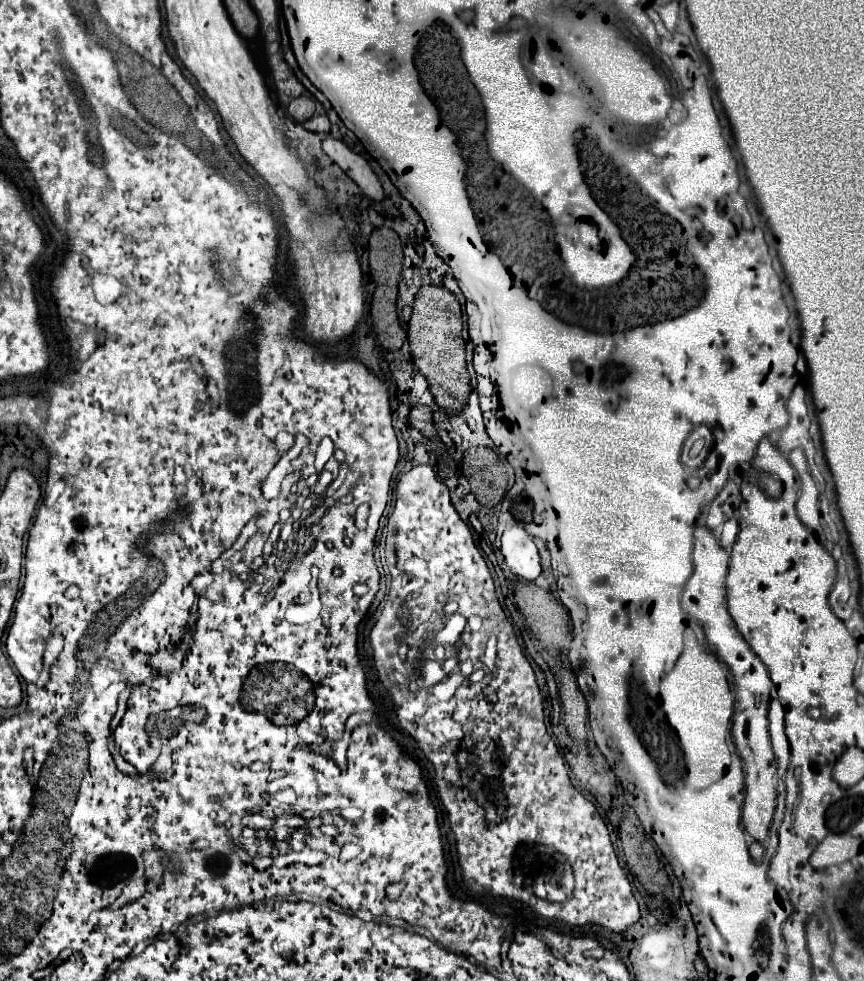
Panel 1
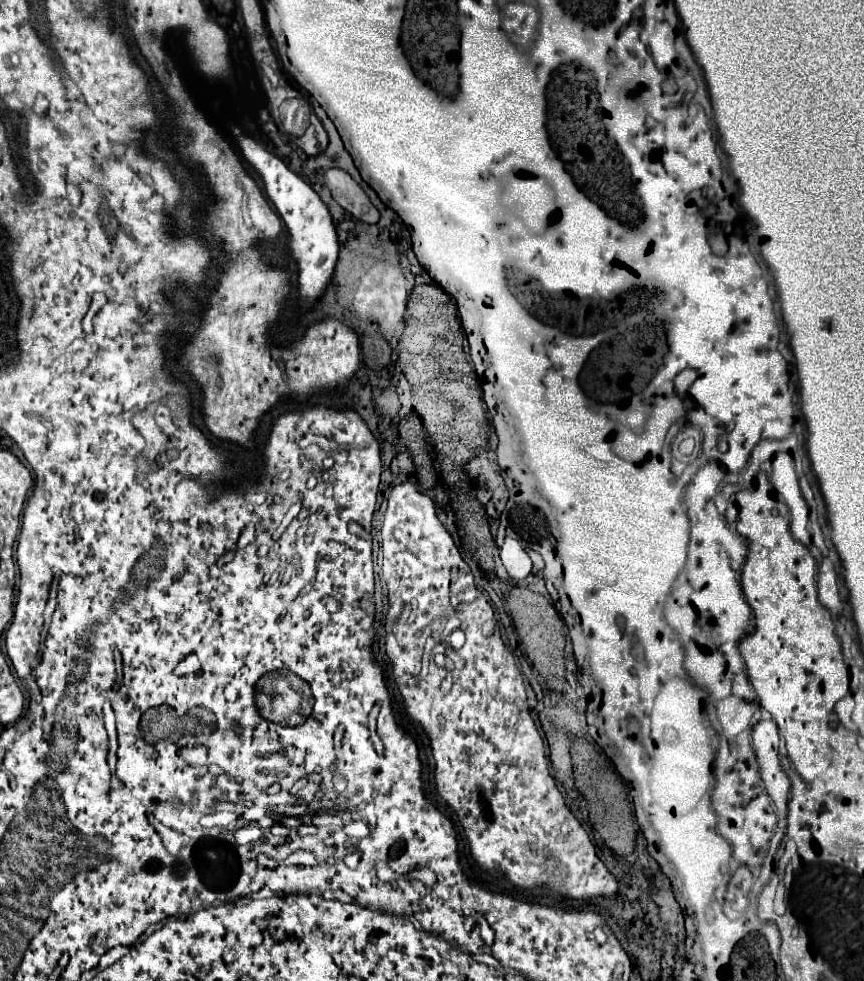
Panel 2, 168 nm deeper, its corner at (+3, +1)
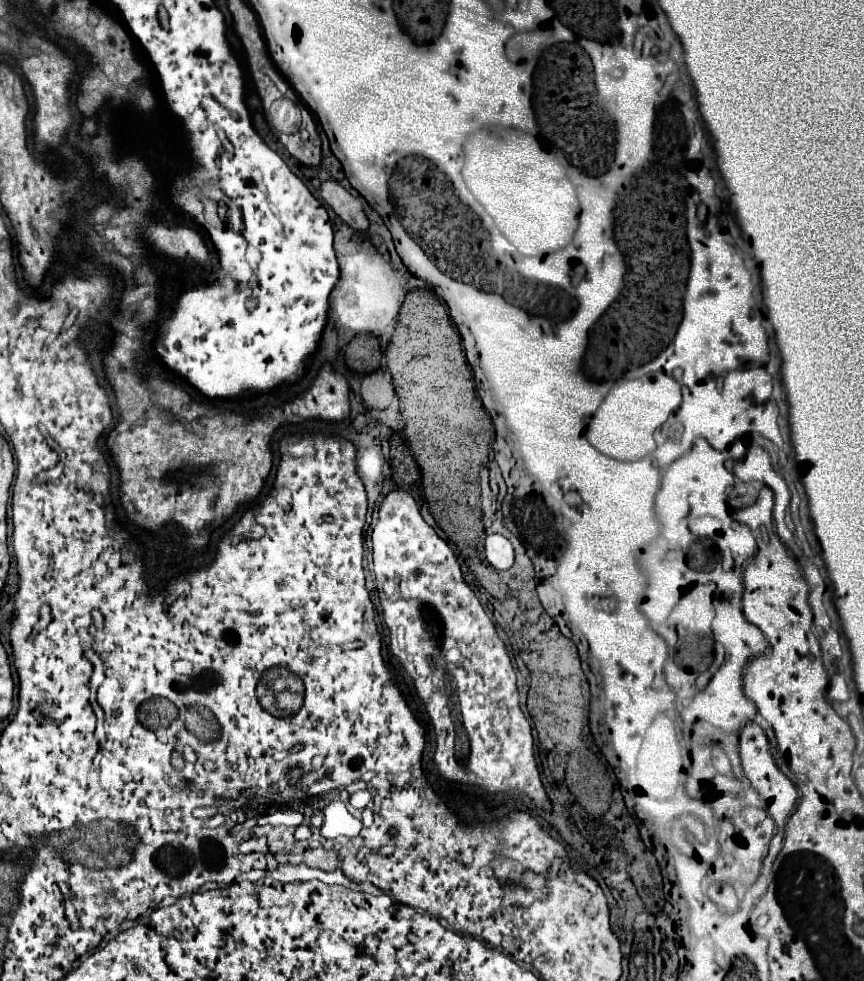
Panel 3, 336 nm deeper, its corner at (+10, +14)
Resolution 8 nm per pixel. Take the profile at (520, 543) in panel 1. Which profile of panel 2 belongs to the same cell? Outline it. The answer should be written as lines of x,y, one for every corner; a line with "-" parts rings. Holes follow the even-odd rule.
505,537
505,543
499,547
499,557
501,557
509,577
513,577
513,579
525,579
533,569
529,555
521,547
521,543
513,537

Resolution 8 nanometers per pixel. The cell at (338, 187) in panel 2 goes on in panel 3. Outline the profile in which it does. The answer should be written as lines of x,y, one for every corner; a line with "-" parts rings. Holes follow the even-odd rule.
324,182
320,188
320,196
324,204
328,204
338,218
342,218
352,230
366,232
368,230
368,218
362,210
362,202
354,198
350,192
346,192
338,182

